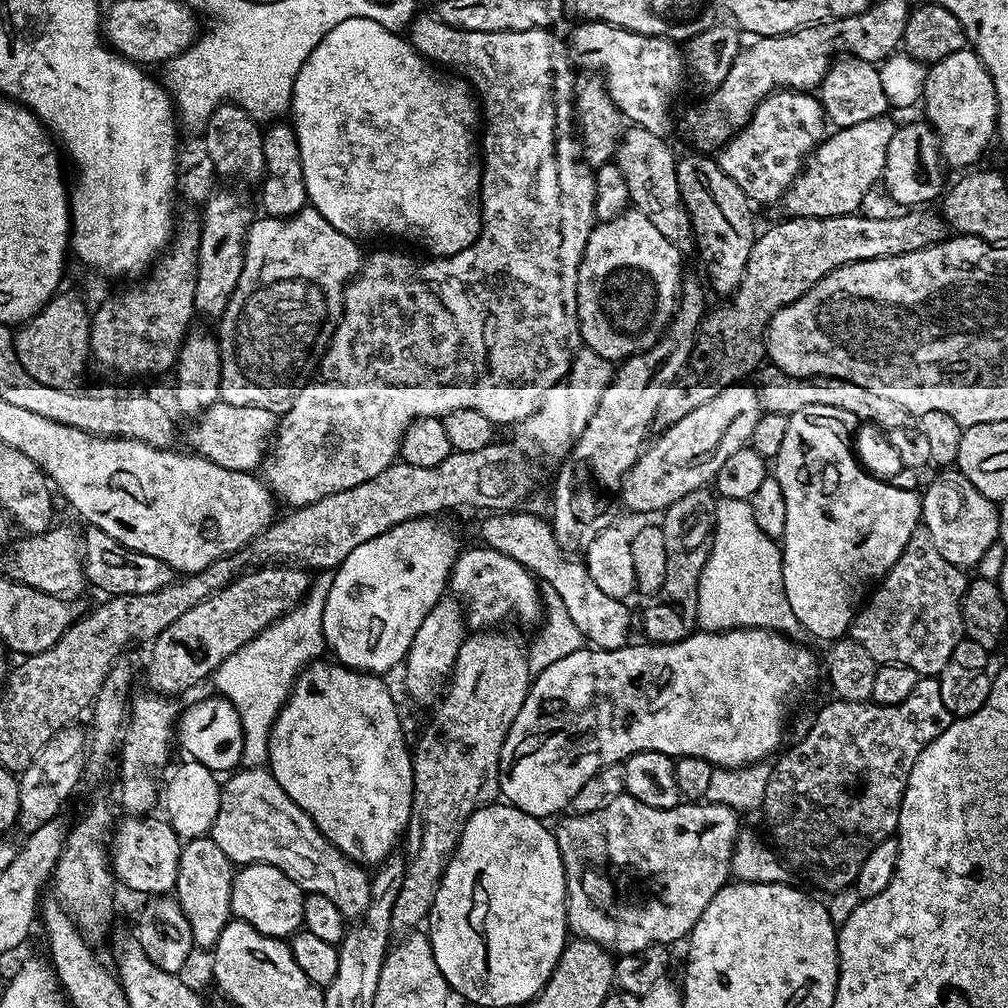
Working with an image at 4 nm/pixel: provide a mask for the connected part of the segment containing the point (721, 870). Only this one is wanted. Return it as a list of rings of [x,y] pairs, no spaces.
[[[627,794],[614,798],[614,802],[610,802],[610,806],[602,806],[602,810],[577,812],[565,815],[564,818],[565,820],[560,825],[555,825],[554,835],[558,842],[558,850],[562,854],[562,866],[568,891],[568,931],[573,937],[598,942],[613,954],[637,952],[652,944],[672,946],[675,940],[683,941],[691,933],[698,918],[702,918],[702,910],[706,910],[706,906],[710,906],[710,898],[714,898],[714,894],[718,894],[718,890],[729,883],[732,855],[736,849],[736,837],[742,831],[741,817],[736,809],[728,808],[724,804],[681,802],[673,808],[655,808],[646,806]]]

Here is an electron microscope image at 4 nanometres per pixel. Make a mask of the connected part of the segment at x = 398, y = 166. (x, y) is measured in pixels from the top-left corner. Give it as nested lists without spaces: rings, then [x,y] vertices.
[[[346,18],[346,22],[341,22],[340,25],[334,26],[334,30],[330,30],[330,34],[326,34],[326,38],[322,38],[322,42],[318,42],[318,46],[314,46],[314,54],[310,54],[310,58],[306,58],[302,70],[298,70],[298,78],[294,82],[294,90],[292,91],[290,120],[296,129],[298,150],[300,151],[300,161],[302,162],[302,174],[306,178],[306,190],[308,191],[311,207],[316,208],[318,214],[322,214],[322,218],[326,218],[326,222],[330,222],[330,226],[334,226],[334,230],[346,234],[354,241],[361,239],[360,232],[364,236],[400,236],[403,232],[417,232],[420,235],[421,242],[426,247],[432,248],[431,255],[433,257],[453,256],[462,251],[463,248],[468,248],[480,233],[480,174],[482,171],[481,157],[479,155],[472,157],[472,100],[474,104],[473,89],[466,86],[463,79],[454,78],[451,71],[438,70],[437,65],[433,64],[431,60],[425,60],[411,40],[405,38],[401,33],[386,30],[386,26],[382,26],[370,18]]]

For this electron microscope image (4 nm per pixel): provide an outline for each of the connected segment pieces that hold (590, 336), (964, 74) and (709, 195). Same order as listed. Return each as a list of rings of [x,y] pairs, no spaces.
[[[635,210],[623,212],[618,218],[613,220],[601,220],[593,227],[590,238],[586,242],[586,250],[584,256],[580,260],[578,266],[578,322],[580,323],[580,338],[583,347],[589,348],[595,354],[601,355],[613,362],[628,360],[632,356],[636,356],[639,352],[650,350],[650,346],[654,346],[660,337],[664,335],[668,323],[672,320],[672,315],[676,312],[676,305],[680,295],[680,285],[682,283],[682,271],[680,272],[680,259],[682,253],[680,249],[674,247],[666,238],[662,238],[662,234],[658,234],[658,229],[652,223],[650,218],[646,218],[646,214]]]
[[[965,50],[955,52],[946,58],[942,58],[936,64],[928,68],[928,77],[924,83],[924,95],[922,97],[923,115],[927,123],[931,124],[940,140],[940,154],[944,157],[945,165],[949,169],[960,168],[968,170],[980,160],[980,155],[991,146],[992,140],[997,139],[998,129],[998,98],[996,97],[996,83],[992,81],[992,75],[986,70],[986,66],[980,61],[975,51]]]
[[[681,155],[676,161],[678,190],[692,219],[694,248],[697,253],[700,251],[700,260],[704,263],[703,275],[706,280],[708,275],[710,288],[712,283],[713,290],[724,296],[720,298],[728,298],[746,274],[746,262],[758,235],[758,227],[752,221],[754,205],[738,182],[727,176],[711,155],[695,155]]]

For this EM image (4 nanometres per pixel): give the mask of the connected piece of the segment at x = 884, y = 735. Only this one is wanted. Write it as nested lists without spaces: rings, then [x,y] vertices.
[[[922,678],[916,683],[914,690],[910,690],[910,698],[906,698],[906,702],[898,702],[894,706],[882,706],[881,704],[873,704],[871,702],[846,702],[845,700],[833,699],[831,701],[832,704],[826,705],[813,718],[812,725],[808,728],[808,733],[789,752],[781,751],[779,753],[779,756],[781,755],[780,761],[777,764],[773,763],[771,765],[772,773],[766,782],[766,798],[762,805],[764,820],[768,823],[769,833],[767,832],[767,835],[770,837],[770,840],[770,835],[772,835],[773,841],[771,840],[771,843],[785,857],[792,856],[795,852],[800,855],[793,858],[793,865],[791,864],[791,867],[793,869],[795,869],[794,867],[801,868],[824,891],[824,894],[831,894],[843,888],[853,887],[858,878],[858,870],[862,870],[862,862],[866,862],[866,858],[870,858],[870,850],[874,850],[874,846],[878,846],[882,842],[893,839],[896,827],[898,826],[898,814],[902,806],[902,798],[904,797],[904,791],[910,778],[910,770],[914,770],[914,762],[918,762],[918,754],[922,754],[922,750],[926,750],[926,746],[930,746],[930,742],[934,742],[934,738],[938,738],[938,734],[946,731],[952,725],[954,719],[950,710],[942,702],[942,693],[939,686],[939,679]]]

